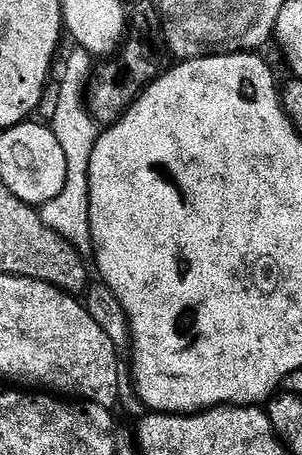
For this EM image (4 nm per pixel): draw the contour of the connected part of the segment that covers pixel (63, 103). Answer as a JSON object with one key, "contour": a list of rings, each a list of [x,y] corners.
{"contour":[[[78,47],[72,48],[67,62],[63,65],[63,78],[59,81],[59,94],[55,97],[55,110],[51,113],[49,128],[57,135],[57,143],[61,143],[61,151],[65,151],[65,187],[61,187],[61,195],[41,207],[45,227],[57,231],[85,259],[92,256],[95,244],[91,238],[91,176],[89,163],[93,159],[93,147],[97,147],[97,139],[101,126],[93,119],[87,109],[87,86],[93,76],[93,58],[89,51]]]}

